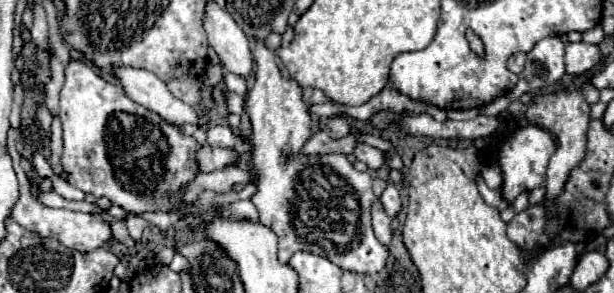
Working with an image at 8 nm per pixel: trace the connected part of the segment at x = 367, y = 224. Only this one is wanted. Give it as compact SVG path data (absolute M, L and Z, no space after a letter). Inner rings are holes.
M251 39L253 57L257 59L255 85L247 93L245 111L253 125L253 161L257 175L257 193L251 197L259 211L259 221L275 231L279 237L279 261L287 263L295 251L309 251L327 257L335 265L353 273L379 273L389 259L389 251L383 243L377 241L371 229L371 205L377 199L371 191L369 173L359 173L347 161L345 155L317 155L301 157L299 149L311 137L309 109L303 103L303 89L295 79L285 79L273 49L265 45L263 39Z

